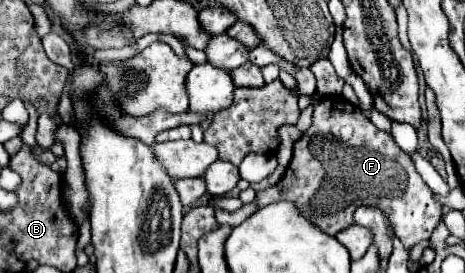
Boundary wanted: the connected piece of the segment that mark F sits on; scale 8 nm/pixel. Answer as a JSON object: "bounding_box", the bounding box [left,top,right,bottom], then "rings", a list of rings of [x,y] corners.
{"bounding_box":[256,94,444,252],"rings":[[[342,94],[322,96],[320,102],[314,104],[314,124],[294,144],[294,156],[292,156],[292,162],[284,178],[276,186],[256,194],[256,202],[260,208],[272,202],[280,202],[280,200],[294,202],[306,218],[310,218],[316,226],[320,226],[326,234],[332,234],[332,236],[354,224],[354,210],[358,206],[364,206],[364,204],[376,206],[388,216],[390,224],[394,226],[396,236],[402,240],[408,252],[420,240],[428,240],[432,236],[432,230],[442,222],[442,216],[444,216],[442,204],[434,198],[434,192],[420,178],[418,170],[414,168],[412,158],[398,148],[392,134],[376,128],[362,114],[362,110],[350,104]]]}

